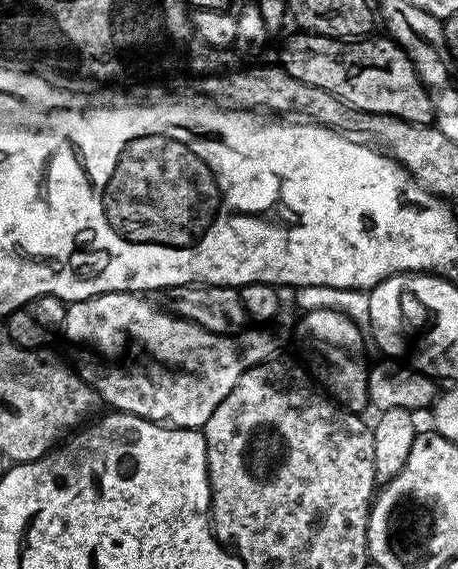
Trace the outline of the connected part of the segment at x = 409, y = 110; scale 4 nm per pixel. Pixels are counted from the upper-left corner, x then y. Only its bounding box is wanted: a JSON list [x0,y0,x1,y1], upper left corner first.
[279,31,434,125]

